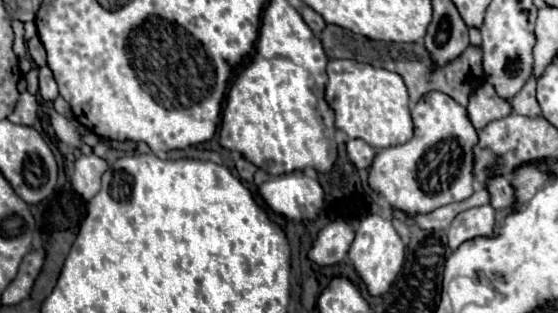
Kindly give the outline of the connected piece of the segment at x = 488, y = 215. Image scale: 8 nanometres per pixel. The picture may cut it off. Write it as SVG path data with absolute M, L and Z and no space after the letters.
M491 205L473 207L459 213L449 231L449 247L455 251L461 243L471 241L475 237L495 237L495 209Z

